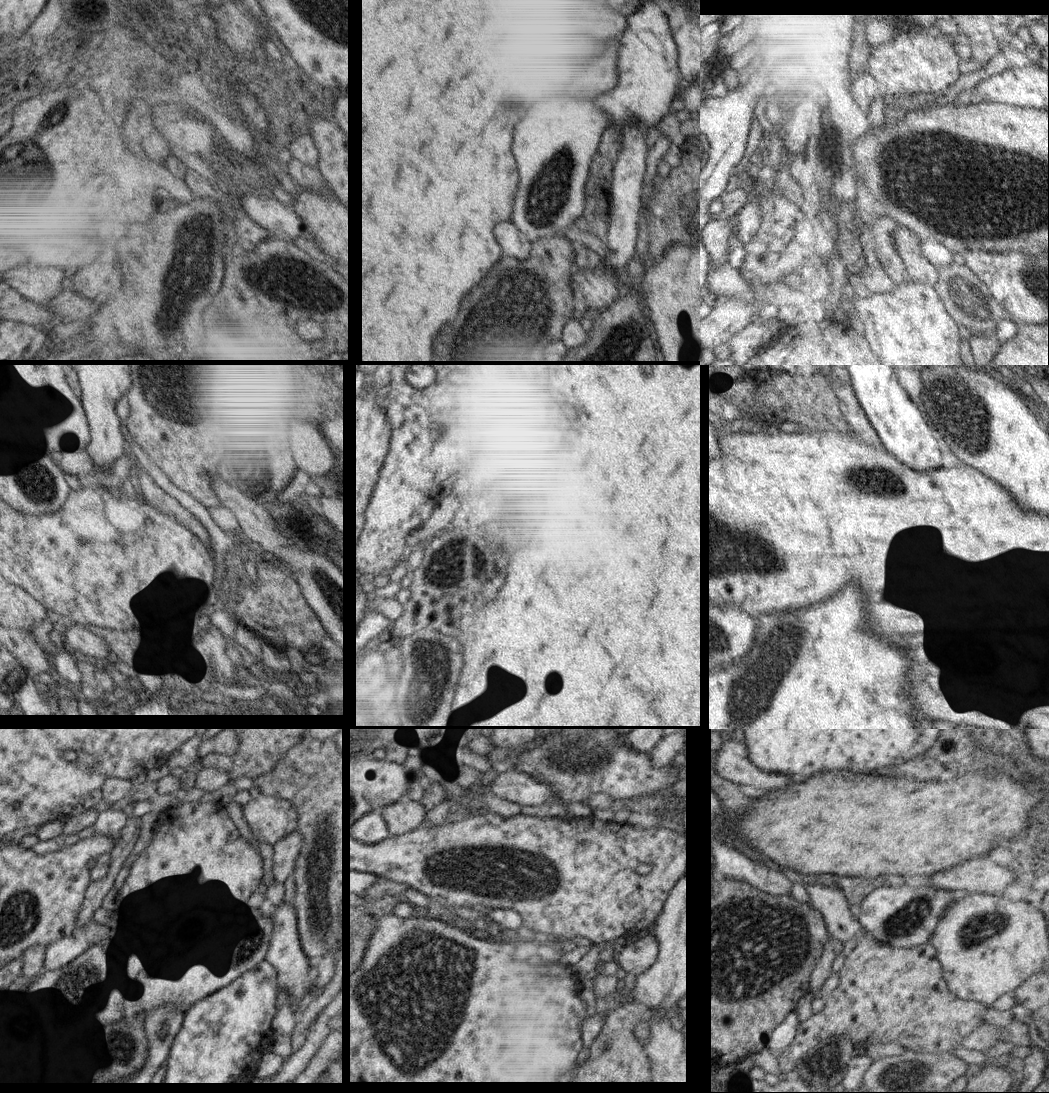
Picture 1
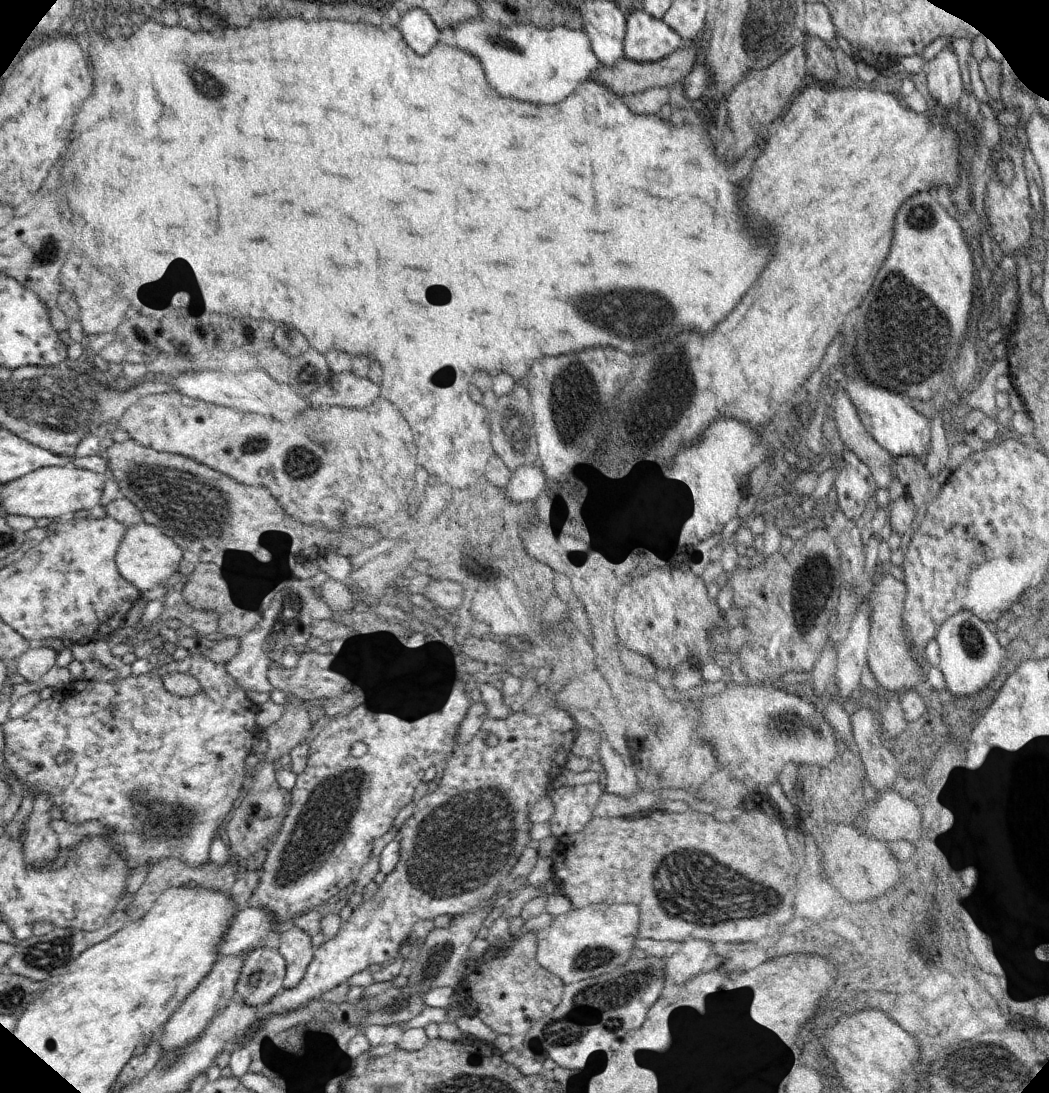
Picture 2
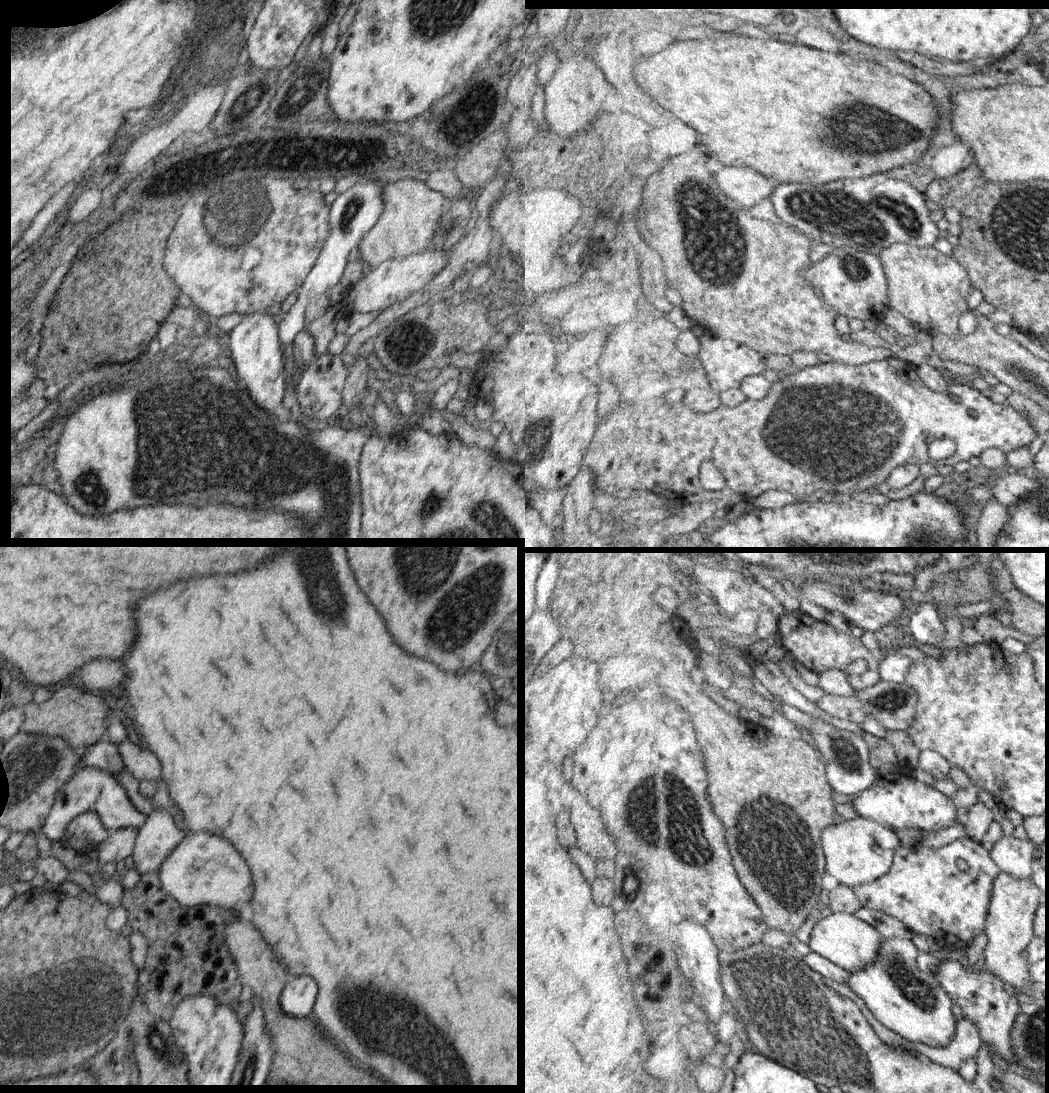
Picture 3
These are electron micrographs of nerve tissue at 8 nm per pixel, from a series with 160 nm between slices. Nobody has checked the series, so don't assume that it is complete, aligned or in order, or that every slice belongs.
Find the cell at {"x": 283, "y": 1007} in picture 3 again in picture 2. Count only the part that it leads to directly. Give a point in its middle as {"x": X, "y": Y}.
{"x": 421, "y": 30}

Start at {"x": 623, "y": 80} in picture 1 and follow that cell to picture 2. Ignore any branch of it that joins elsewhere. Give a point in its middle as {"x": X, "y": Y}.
{"x": 649, "y": 37}

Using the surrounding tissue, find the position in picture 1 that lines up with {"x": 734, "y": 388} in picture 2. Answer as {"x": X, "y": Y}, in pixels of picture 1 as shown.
{"x": 791, "y": 491}

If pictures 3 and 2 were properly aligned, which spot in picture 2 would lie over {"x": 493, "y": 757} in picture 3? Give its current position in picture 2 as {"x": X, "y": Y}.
{"x": 454, "y": 355}

